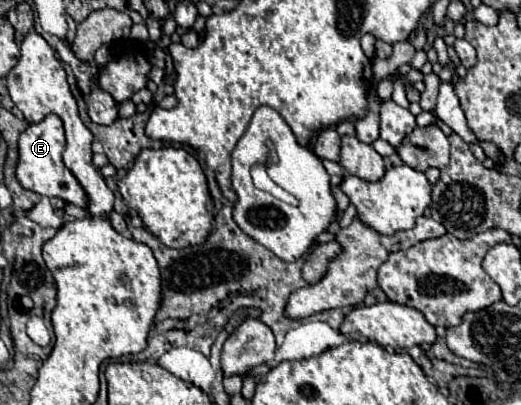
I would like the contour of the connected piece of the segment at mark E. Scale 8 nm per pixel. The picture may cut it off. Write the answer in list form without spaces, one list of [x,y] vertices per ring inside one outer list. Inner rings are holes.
[[[50,114],[40,124],[28,126],[18,138],[16,178],[26,190],[32,190],[32,192],[36,192],[40,196],[48,196],[48,198],[56,196],[56,198],[62,198],[70,204],[84,208],[86,192],[74,178],[74,174],[70,174],[70,170],[62,162],[64,146],[66,146],[66,138],[64,138],[64,130],[62,130],[62,120],[58,116]]]

